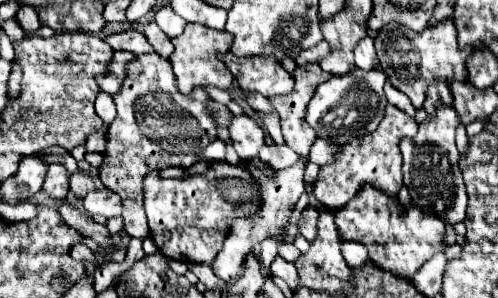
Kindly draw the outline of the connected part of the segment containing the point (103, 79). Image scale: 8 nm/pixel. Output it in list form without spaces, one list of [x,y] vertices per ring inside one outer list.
[[[114,50],[111,63],[108,64],[108,71],[104,76],[96,76],[96,82],[100,86],[100,90],[108,92],[108,94],[114,94],[118,92],[118,88],[122,86],[126,74],[124,74],[124,68],[126,64],[132,61],[135,55],[131,52],[124,50]]]

